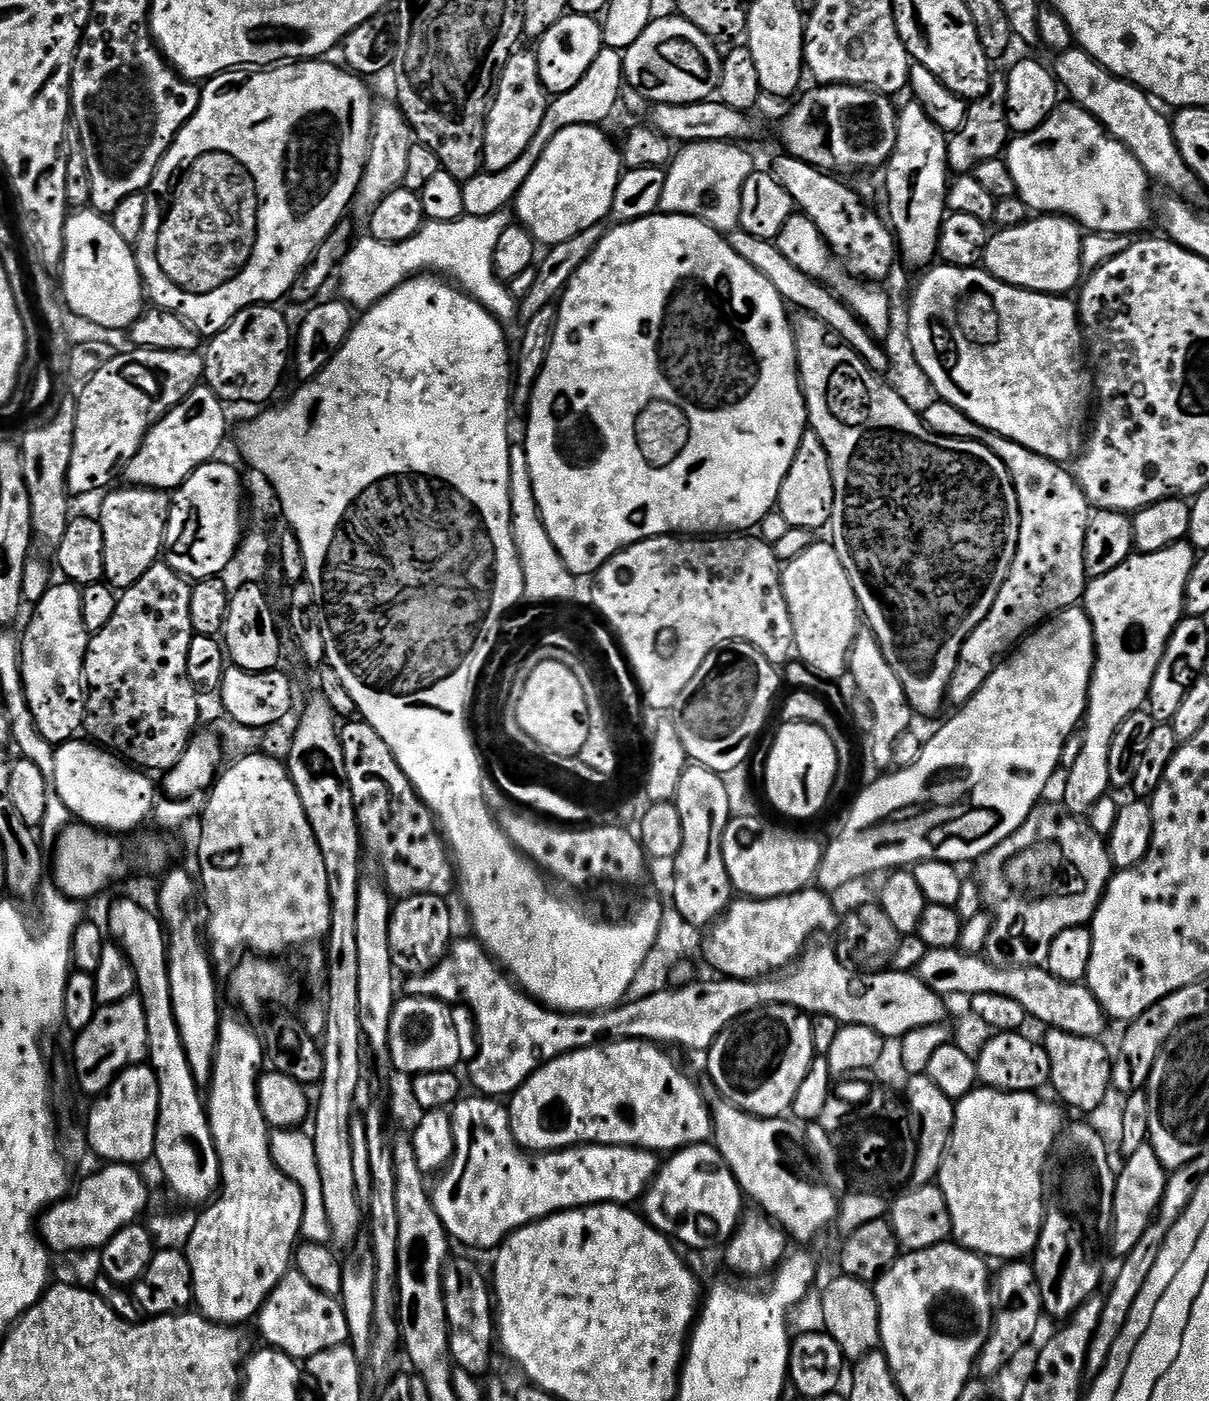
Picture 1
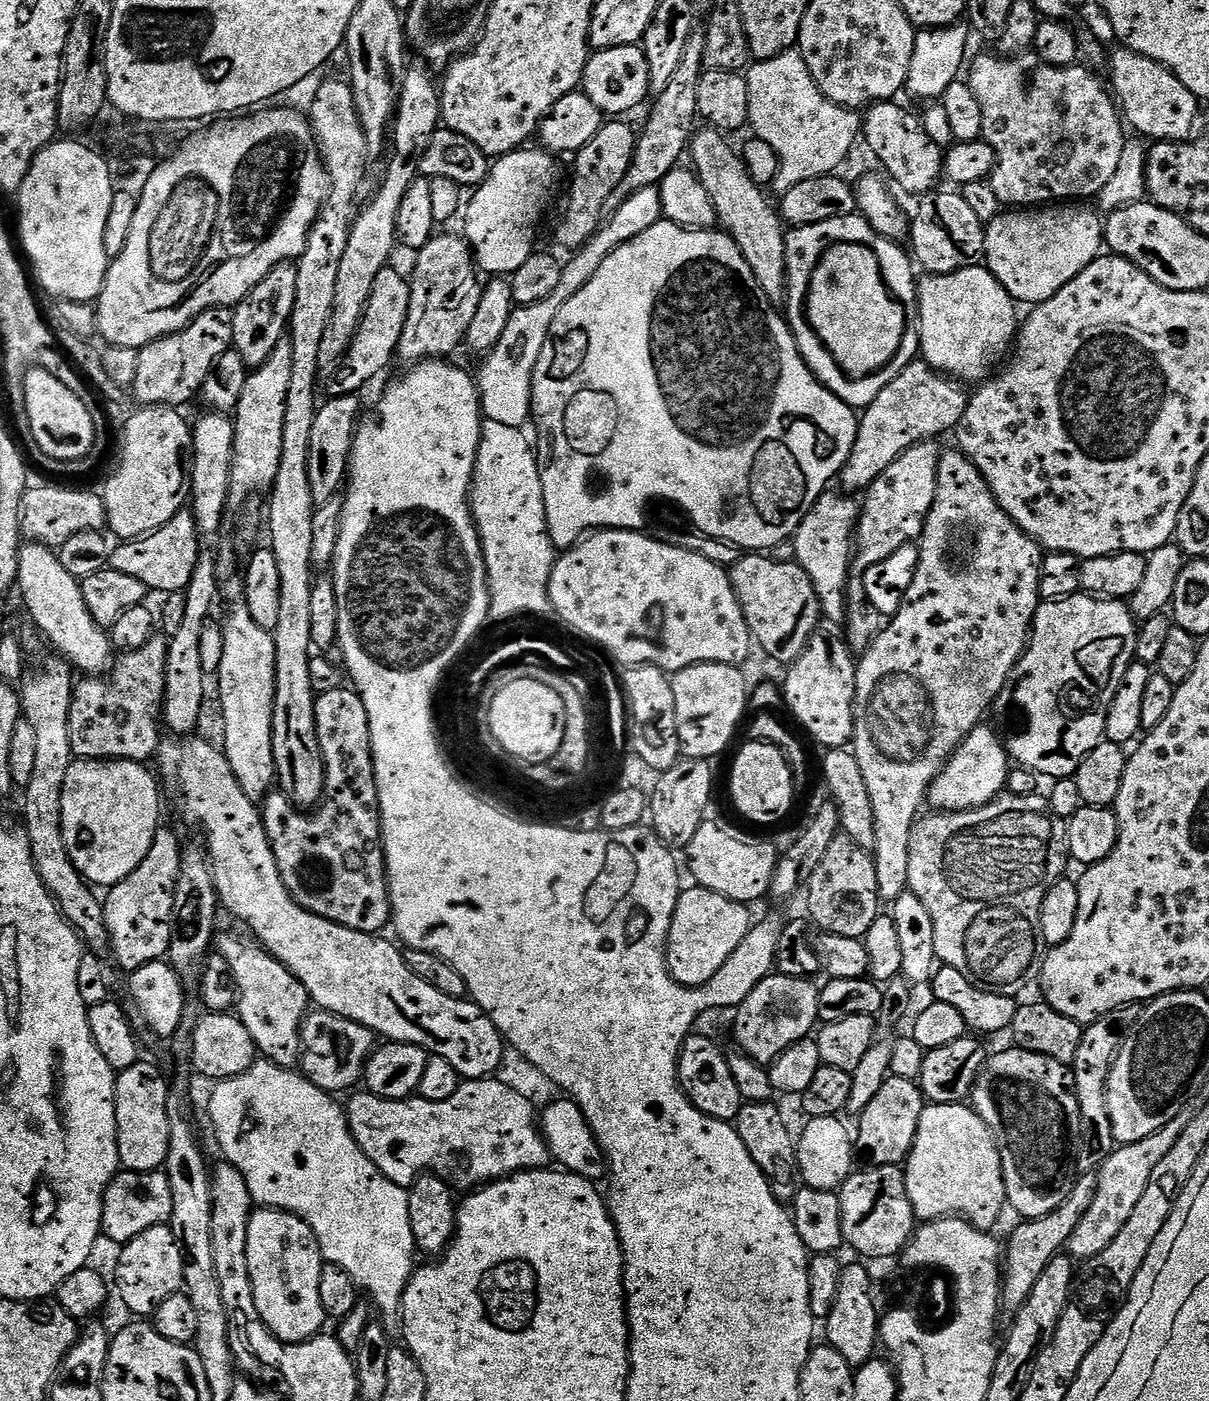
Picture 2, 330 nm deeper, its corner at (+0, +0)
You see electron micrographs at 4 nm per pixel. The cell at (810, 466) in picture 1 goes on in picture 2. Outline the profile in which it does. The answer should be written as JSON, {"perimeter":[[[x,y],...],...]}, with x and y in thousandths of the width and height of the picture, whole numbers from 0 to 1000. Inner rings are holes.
{"perimeter":[[[763,256],[749,261],[746,267],[714,292],[703,327],[693,340],[694,348],[701,353],[714,352],[750,320],[763,314],[774,314],[780,308],[787,309],[799,296],[802,280],[797,277],[795,272],[775,266]]]}

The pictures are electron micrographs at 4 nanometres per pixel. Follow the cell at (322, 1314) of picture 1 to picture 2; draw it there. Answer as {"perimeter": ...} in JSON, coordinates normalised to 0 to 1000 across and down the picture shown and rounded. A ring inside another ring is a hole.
{"perimeter":[[[213,862],[207,869],[207,875],[203,878],[203,901],[207,901],[207,915],[210,918],[210,932],[213,932],[213,938],[218,946],[231,956],[238,959],[248,959],[266,953],[270,940],[266,935],[266,929],[263,926],[263,912],[266,912],[266,906],[270,901],[265,894],[263,884],[250,869],[242,865],[234,865],[232,862]]]}

